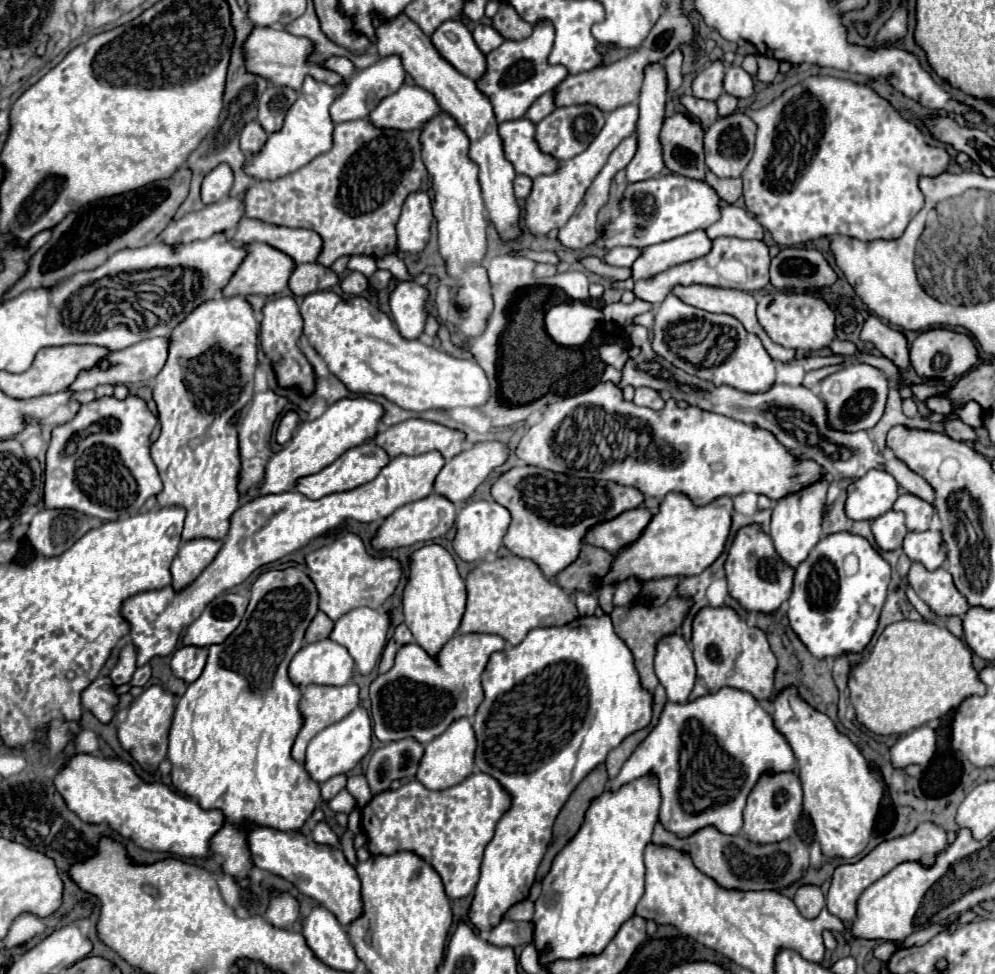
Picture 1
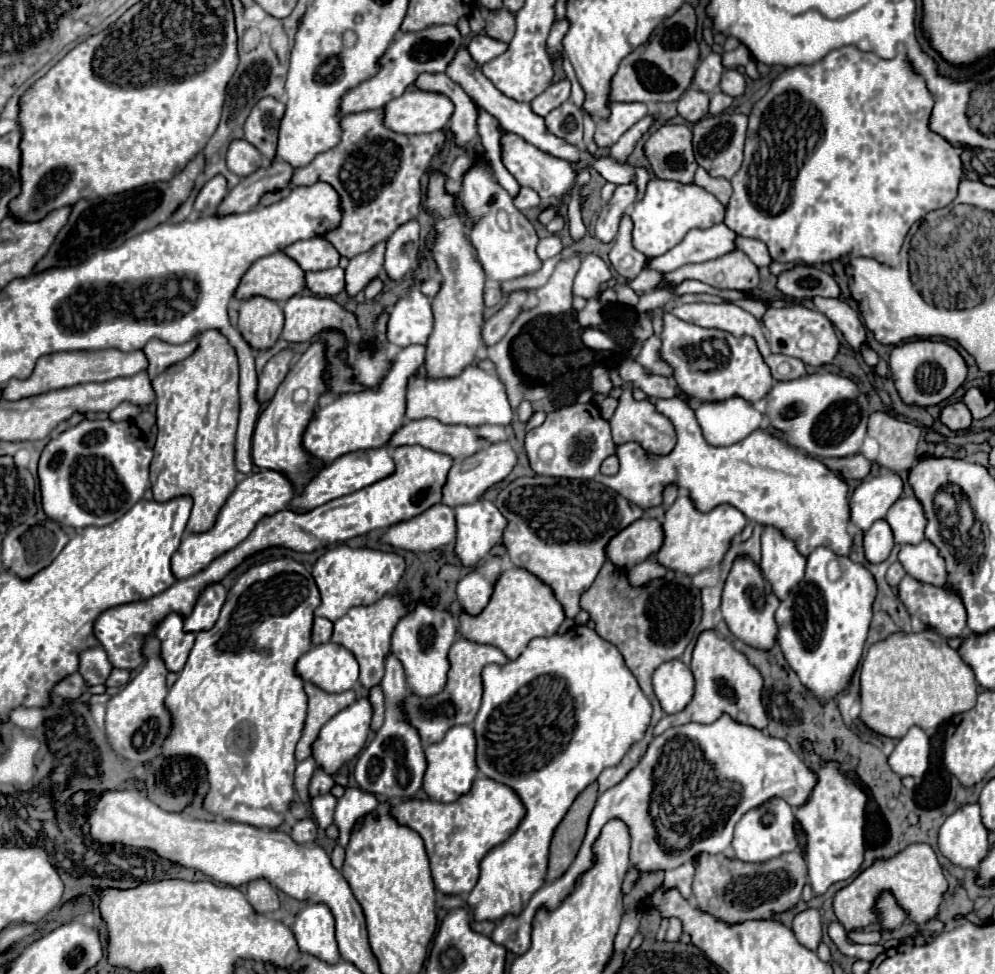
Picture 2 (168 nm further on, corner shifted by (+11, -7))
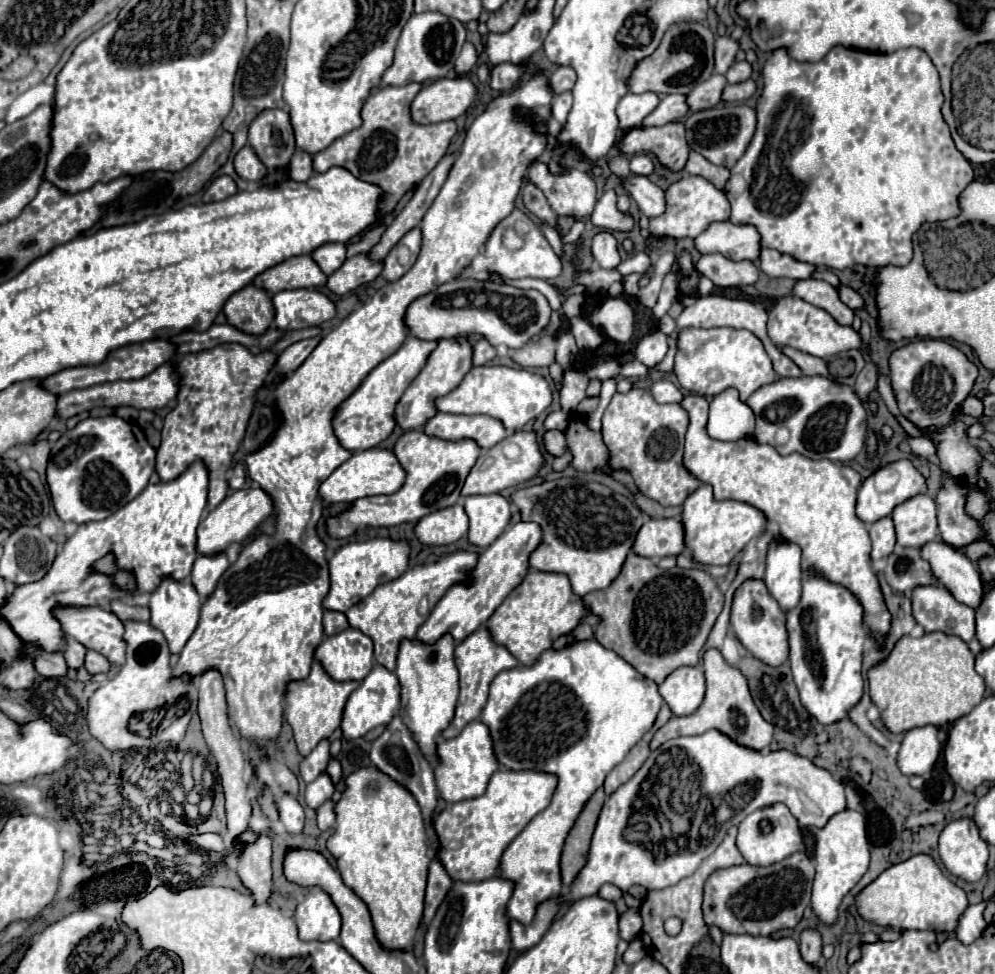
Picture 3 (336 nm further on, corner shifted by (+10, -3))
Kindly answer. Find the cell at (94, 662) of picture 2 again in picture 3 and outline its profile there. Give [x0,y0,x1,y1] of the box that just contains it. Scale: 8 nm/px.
[63,639,87,669]

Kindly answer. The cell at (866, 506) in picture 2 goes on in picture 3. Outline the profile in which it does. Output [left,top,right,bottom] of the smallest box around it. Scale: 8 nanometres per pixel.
[857,459,925,523]

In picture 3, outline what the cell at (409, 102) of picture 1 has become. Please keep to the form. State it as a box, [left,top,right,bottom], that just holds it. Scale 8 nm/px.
[411,79,477,125]

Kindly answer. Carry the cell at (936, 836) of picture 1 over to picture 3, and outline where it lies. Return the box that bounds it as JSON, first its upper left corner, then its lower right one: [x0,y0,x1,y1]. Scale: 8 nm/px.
[855,853,967,931]

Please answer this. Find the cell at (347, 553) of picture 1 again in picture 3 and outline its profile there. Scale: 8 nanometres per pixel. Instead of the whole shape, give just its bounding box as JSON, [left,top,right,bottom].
[323,539,409,613]

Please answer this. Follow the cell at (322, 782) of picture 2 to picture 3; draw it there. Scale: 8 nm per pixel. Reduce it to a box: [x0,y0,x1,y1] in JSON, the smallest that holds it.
[301,741,329,783]

